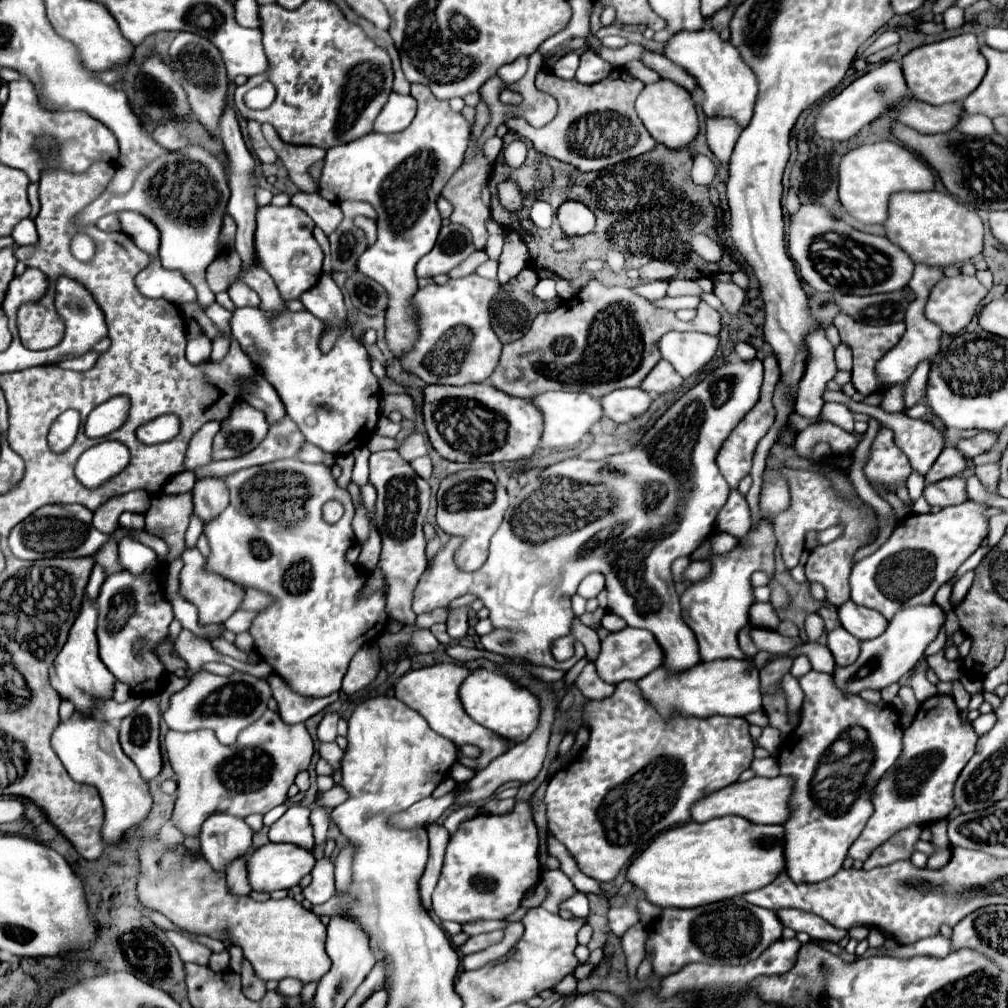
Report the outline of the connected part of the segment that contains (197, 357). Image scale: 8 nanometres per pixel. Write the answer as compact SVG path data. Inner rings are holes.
M201 334L195 340L189 340L189 344L187 344L187 360L191 364L201 364L201 362L209 360L209 356L211 356L211 342L209 342L209 338L205 334Z

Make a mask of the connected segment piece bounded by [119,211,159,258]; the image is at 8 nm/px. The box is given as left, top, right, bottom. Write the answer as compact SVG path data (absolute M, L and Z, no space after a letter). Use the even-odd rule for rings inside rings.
M124 211L119 214L119 224L125 234L131 236L137 248L157 258L159 250L159 232L153 226L153 222L145 216L139 216L137 212Z

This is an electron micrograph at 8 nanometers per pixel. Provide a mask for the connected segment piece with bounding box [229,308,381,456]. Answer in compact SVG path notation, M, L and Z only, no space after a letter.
M237 308L229 320L233 338L239 340L243 352L255 362L261 364L265 370L267 380L275 386L279 398L285 404L287 414L291 420L299 426L305 440L319 446L325 452L331 452L335 456L343 456L353 452L359 446L365 446L371 438L371 432L375 432L377 420L379 420L379 382L375 382L375 374L369 366L369 354L361 342L357 342L351 334L351 328L345 332L345 336L339 336L335 348L327 354L319 350L319 338L325 330L325 324L317 320L311 312L281 312L281 314L269 314L261 308Z

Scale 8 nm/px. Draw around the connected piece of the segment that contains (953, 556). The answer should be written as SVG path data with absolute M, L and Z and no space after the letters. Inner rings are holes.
M963 502L959 506L943 508L941 512L933 514L911 514L891 534L891 538L879 546L877 552L863 558L853 566L851 572L851 600L859 606L877 610L887 620L891 620L901 608L911 608L919 604L933 604L933 596L939 590L941 584L945 584L949 578L955 576L957 568L981 546L981 542L987 536L987 518L983 516L983 510L987 506L979 502Z

